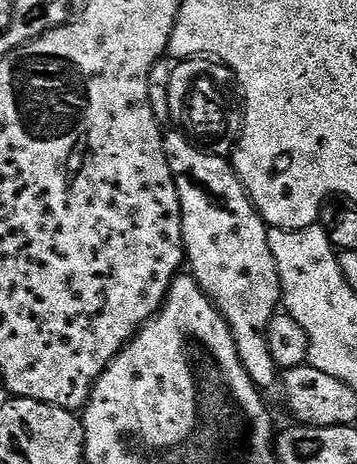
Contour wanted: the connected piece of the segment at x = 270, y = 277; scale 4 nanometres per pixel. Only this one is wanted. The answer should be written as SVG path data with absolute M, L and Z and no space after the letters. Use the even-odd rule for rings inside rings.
M171 129L163 137L162 143L164 156L170 161L172 180L176 184L176 192L180 200L182 245L189 273L198 281L198 287L210 297L214 307L222 313L223 320L227 322L235 338L236 352L248 376L262 392L268 392L273 386L275 389L280 382L280 367L272 360L266 333L279 309L282 300L282 285L276 268L276 260L272 256L272 248L268 248L266 221L258 215L258 209L247 196L242 182L234 173L233 165L225 157L197 150L176 129Z

